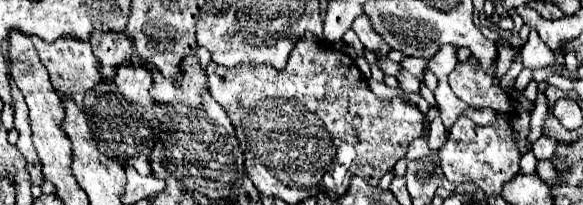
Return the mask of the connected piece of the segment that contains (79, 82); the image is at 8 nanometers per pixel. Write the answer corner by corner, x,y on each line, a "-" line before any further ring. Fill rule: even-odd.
32,37
32,43
50,73
50,81
52,81
56,93
60,97
72,97
76,101
76,105
80,109
84,109
84,105
82,105
84,93
102,81
100,71
98,71
98,61
92,55
90,43
76,41
76,39
60,39
54,43
46,43
46,41
40,41
40,37

